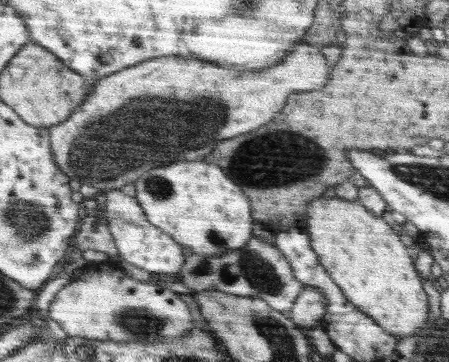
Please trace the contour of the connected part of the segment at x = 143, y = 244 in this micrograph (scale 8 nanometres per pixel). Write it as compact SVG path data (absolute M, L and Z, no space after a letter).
M112 189L106 191L106 199L106 204L102 208L104 208L110 233L124 266L127 268L130 266L129 270L138 267L154 274L179 275L188 258L184 254L183 246L174 241L168 233L161 232L153 226L134 198L126 196L119 189Z

